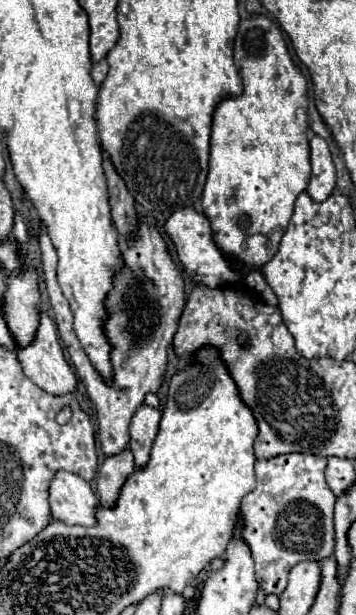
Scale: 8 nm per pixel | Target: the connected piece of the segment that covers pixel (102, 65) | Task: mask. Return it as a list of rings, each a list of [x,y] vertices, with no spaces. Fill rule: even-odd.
[[[101,60],[101,62],[93,64],[91,78],[95,80],[95,84],[97,84],[97,86],[99,86],[99,84],[105,80],[105,76],[107,76],[107,70],[109,70],[109,66],[107,66],[107,60]]]

